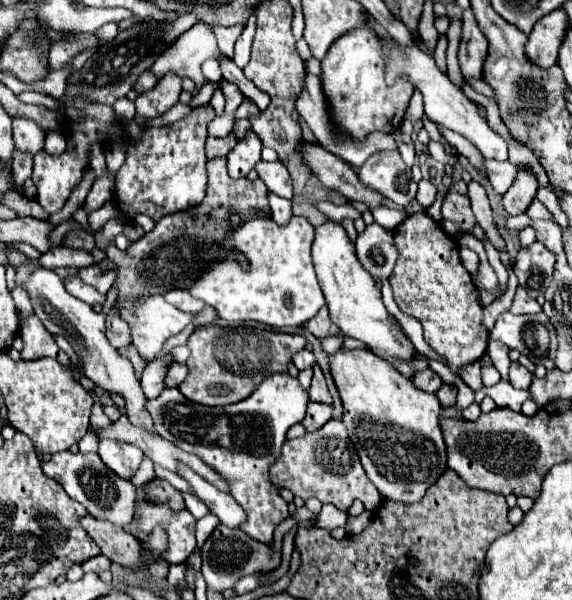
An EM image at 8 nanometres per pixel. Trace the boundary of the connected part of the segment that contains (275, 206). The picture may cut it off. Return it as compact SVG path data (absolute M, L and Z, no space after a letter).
M269 194L269 206L271 206L273 220L279 226L287 226L289 220L293 218L293 214L291 214L291 200L285 200L285 198L279 198L275 194Z

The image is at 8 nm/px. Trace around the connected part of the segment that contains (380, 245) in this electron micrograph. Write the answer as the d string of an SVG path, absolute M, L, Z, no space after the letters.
M373 222L357 236L355 246L357 246L357 256L361 266L377 282L391 276L397 260L397 248L393 244L393 234L389 230Z

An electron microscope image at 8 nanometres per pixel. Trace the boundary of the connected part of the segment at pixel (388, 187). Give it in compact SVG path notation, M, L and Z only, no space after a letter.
M383 150L369 156L359 168L359 178L363 184L385 194L399 206L409 204L417 192L417 184L411 178L411 168L403 162L397 150Z

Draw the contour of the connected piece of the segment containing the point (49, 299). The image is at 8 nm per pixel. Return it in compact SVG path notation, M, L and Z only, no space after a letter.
M39 268L37 272L31 274L31 278L27 280L25 284L27 292L29 292L29 300L33 304L33 310L35 314L39 316L39 320L43 322L43 326L51 332L51 334L61 334L65 336L65 340L73 346L75 354L79 356L81 360L81 370L83 374L95 382L95 386L103 388L105 392L109 394L121 394L123 400L125 400L125 412L131 420L131 424L135 426L141 426L141 428L147 428L147 432L151 434L157 434L155 428L153 428L153 420L151 420L151 414L147 412L147 402L149 398L143 396L143 390L141 390L141 384L135 376L135 370L133 370L133 364L129 362L129 358L121 356L117 348L113 348L105 336L105 314L97 314L89 304L85 304L83 300L71 296L61 278L53 272L53 270L45 270L45 268Z

